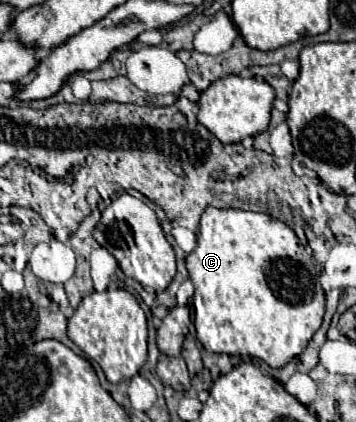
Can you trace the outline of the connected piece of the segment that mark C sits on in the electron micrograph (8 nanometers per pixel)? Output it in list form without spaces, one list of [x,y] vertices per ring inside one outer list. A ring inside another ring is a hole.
[[[205,207],[201,213],[197,247],[187,255],[189,279],[195,285],[193,309],[197,339],[211,353],[251,355],[263,359],[269,367],[281,369],[305,351],[313,331],[321,327],[325,313],[325,295],[319,283],[319,271],[313,257],[305,251],[295,231],[267,213],[243,209]]]

